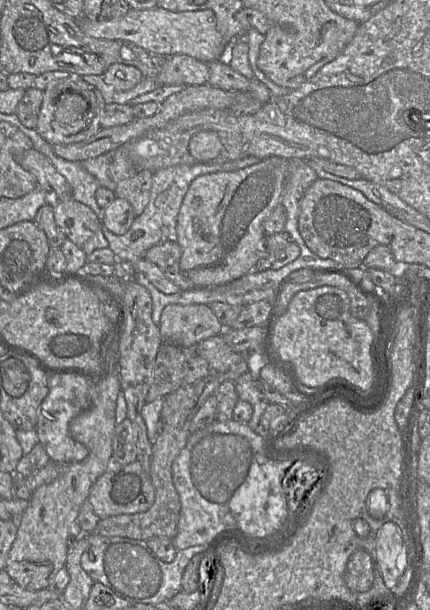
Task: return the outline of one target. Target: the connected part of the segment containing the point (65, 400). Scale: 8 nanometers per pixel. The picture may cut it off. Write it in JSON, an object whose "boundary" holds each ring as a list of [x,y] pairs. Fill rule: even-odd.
{"boundary":[[[60,373],[49,376],[48,395],[42,401],[37,417],[36,432],[50,460],[67,464],[85,459],[88,448],[70,434],[69,423],[82,411],[88,409],[95,399],[95,386],[81,373]]]}

